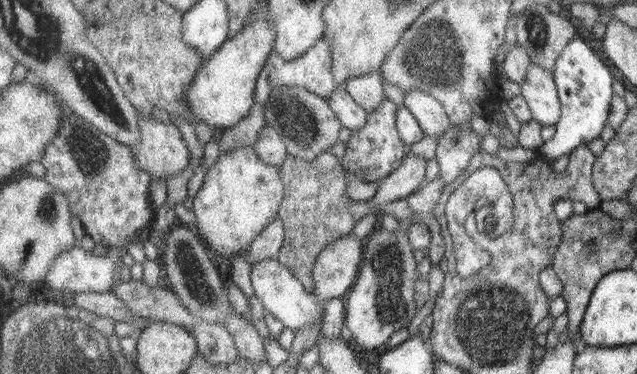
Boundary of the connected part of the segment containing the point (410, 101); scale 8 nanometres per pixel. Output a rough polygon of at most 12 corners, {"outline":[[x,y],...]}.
{"outline":[[419,89],[404,105],[435,140],[453,126],[445,106]]}

